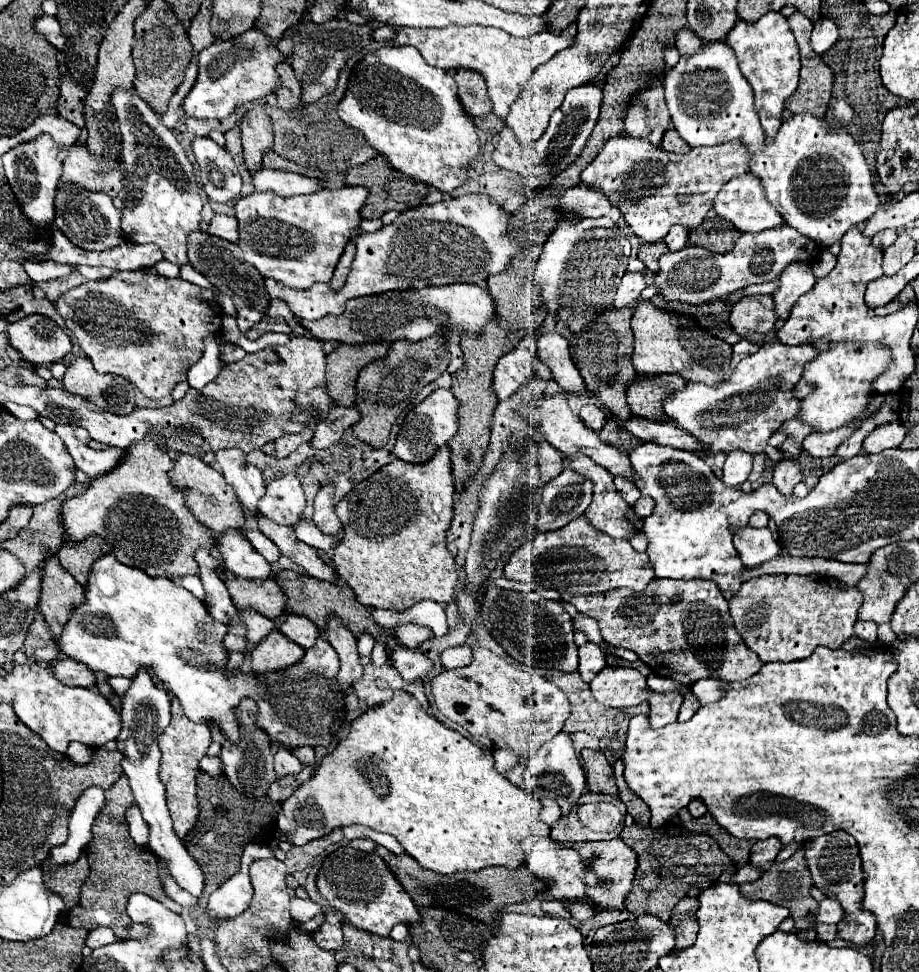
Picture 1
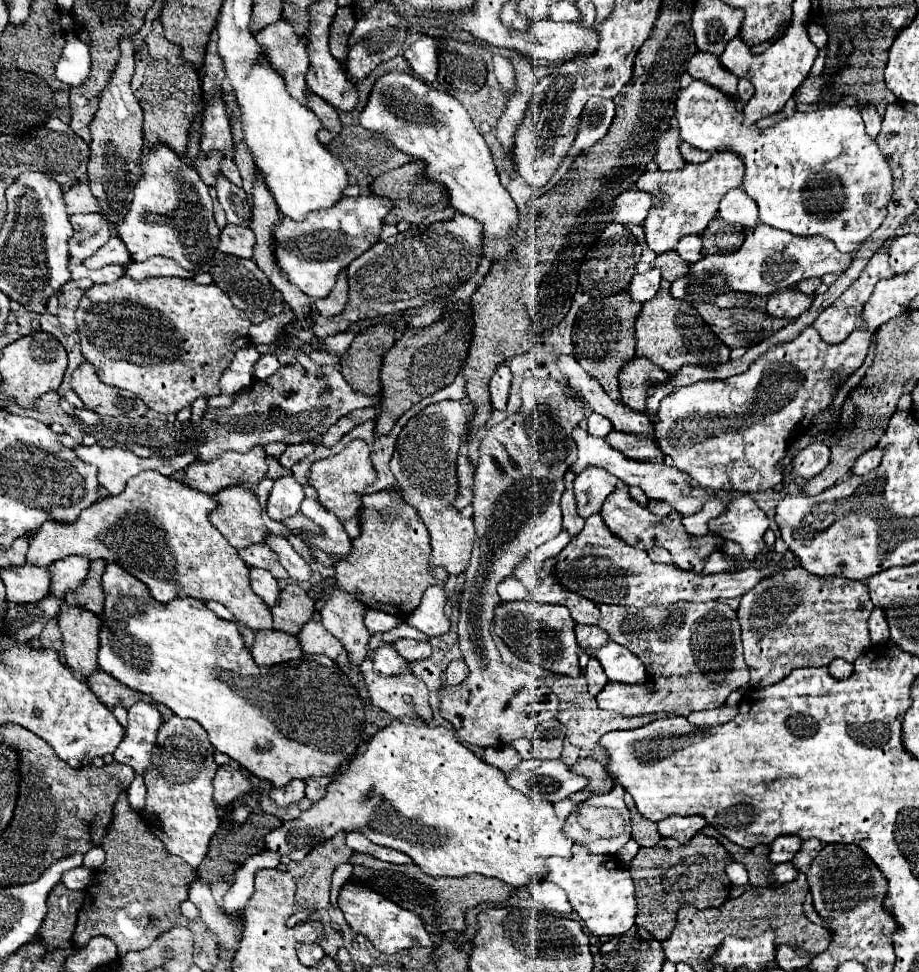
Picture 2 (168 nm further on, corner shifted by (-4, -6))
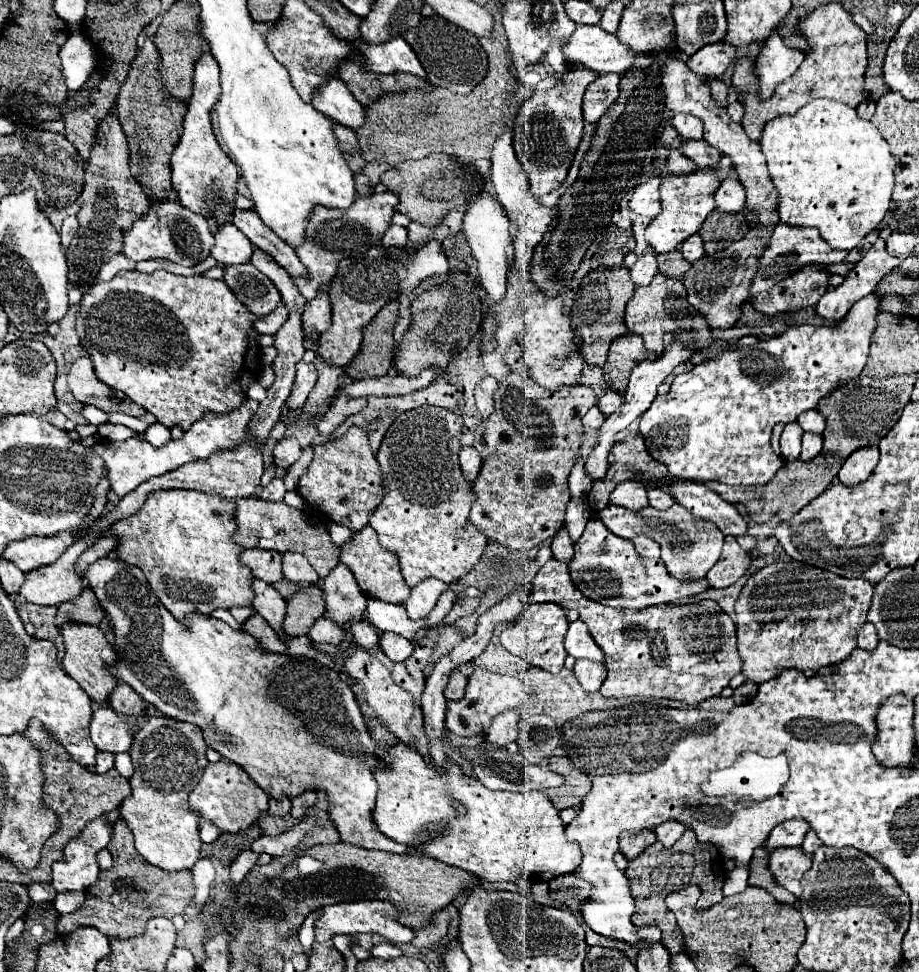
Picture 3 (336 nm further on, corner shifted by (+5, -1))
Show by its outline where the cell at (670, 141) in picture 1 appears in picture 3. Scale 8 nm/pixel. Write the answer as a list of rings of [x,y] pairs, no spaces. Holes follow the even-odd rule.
[[[700,139],[700,141],[686,141],[682,147],[682,153],[692,159],[698,167],[714,167],[720,161],[720,151],[714,149],[712,145],[708,145],[708,141]]]

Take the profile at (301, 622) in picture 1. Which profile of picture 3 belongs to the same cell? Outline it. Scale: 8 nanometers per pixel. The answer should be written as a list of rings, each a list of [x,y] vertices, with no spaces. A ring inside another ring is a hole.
[[[320,617],[316,619],[316,623],[312,625],[308,637],[316,643],[330,643],[330,645],[338,645],[346,639],[344,635],[344,627],[340,627],[338,623],[334,623],[328,617]]]

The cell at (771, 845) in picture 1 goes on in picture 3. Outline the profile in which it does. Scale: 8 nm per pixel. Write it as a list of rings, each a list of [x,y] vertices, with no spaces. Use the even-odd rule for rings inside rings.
[[[788,819],[776,825],[766,841],[766,849],[778,849],[778,847],[800,847],[804,841],[804,835],[808,833],[810,823],[804,819]]]

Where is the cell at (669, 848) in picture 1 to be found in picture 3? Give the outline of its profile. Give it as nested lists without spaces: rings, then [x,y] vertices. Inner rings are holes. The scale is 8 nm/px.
[[[686,829],[686,833],[670,849],[662,847],[658,841],[654,845],[650,845],[636,861],[628,863],[626,877],[630,881],[632,897],[636,901],[632,923],[660,927],[662,929],[662,945],[670,953],[684,953],[684,935],[676,923],[674,913],[664,903],[666,895],[674,893],[678,889],[684,889],[686,885],[698,885],[702,891],[702,895],[698,899],[700,909],[710,909],[712,905],[716,905],[724,899],[722,885],[726,879],[726,869],[724,869],[722,857],[714,845],[704,845],[704,843],[696,841],[696,835],[692,835],[690,829]]]

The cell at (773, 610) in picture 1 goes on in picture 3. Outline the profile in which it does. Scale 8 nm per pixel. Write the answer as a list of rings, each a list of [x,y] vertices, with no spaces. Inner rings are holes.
[[[774,561],[762,567],[748,579],[740,599],[736,601],[734,623],[738,627],[738,651],[744,661],[742,673],[754,683],[764,683],[772,677],[778,677],[786,669],[816,673],[820,667],[840,663],[850,655],[850,651],[856,649],[856,635],[866,623],[872,595],[874,585],[870,581],[844,579],[808,563]]]

